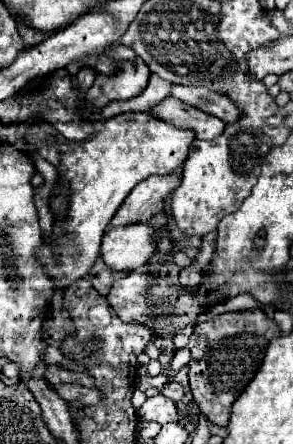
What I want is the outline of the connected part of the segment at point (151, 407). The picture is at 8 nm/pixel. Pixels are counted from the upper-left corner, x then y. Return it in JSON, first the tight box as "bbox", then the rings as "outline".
{"bbox":[137,393,179,425],"outline":[[[161,393],[151,397],[151,399],[147,399],[143,403],[143,407],[137,411],[137,415],[143,421],[157,421],[161,425],[169,423],[169,421],[179,421],[175,403],[171,399],[167,399],[167,397],[163,397]]]}

